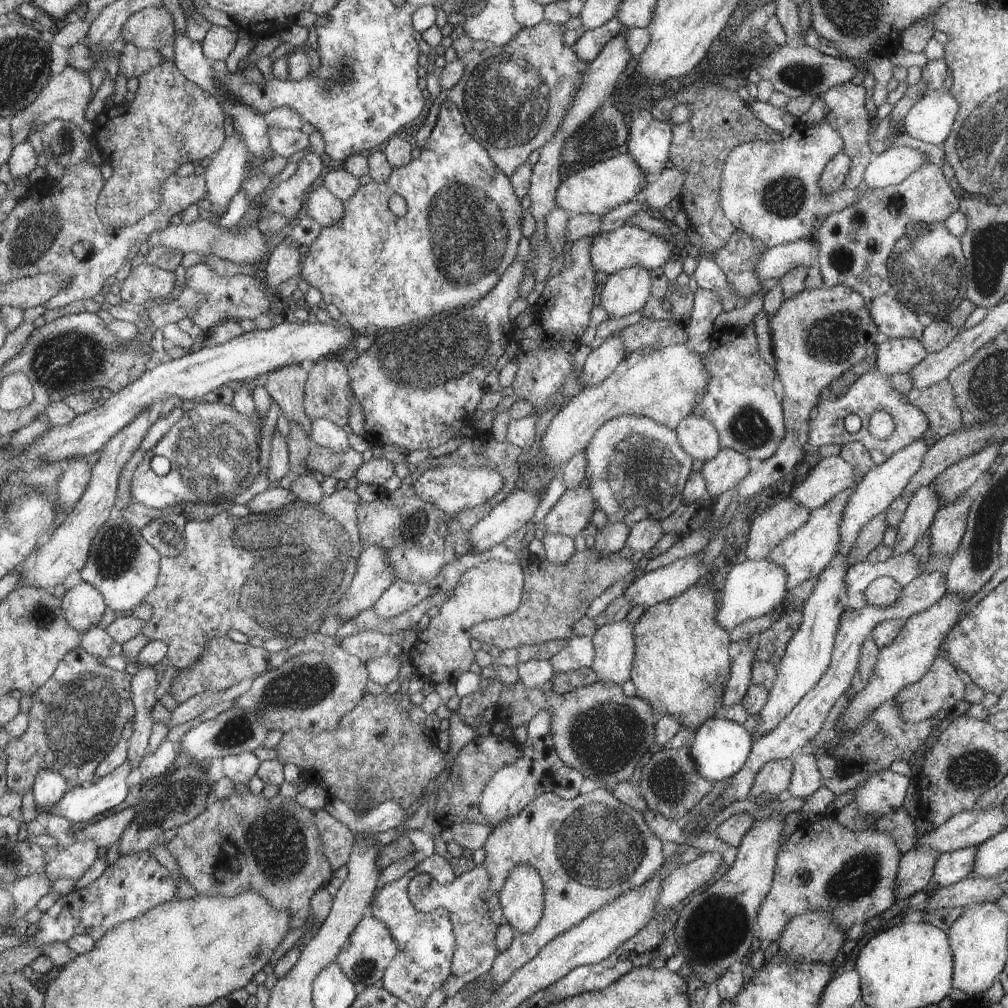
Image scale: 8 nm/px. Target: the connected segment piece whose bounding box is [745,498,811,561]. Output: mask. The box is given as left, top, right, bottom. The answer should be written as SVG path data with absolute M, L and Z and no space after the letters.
M786 498L773 503L757 517L751 516L746 558L753 561L766 559L781 541L802 527L810 516L810 509Z

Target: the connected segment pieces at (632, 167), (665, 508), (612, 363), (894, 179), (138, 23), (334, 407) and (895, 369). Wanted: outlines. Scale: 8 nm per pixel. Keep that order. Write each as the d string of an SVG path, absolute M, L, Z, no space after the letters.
M629 153L619 154L609 159L597 162L596 164L586 164L584 169L578 164L560 164L560 183L559 190L556 191L556 204L558 208L564 209L569 215L581 215L590 213L593 215L605 215L607 212L614 211L616 207L628 201L634 200L640 191L644 191L650 179L638 164L635 158Z
M620 415L615 419L610 420L608 423L603 424L598 431L595 432L594 438L588 443L585 455L587 456L587 467L585 470L586 478L588 478L589 489L592 496L595 497L595 502L597 506L604 510L607 514L608 522L611 523L624 523L630 528L634 524L638 523L641 519L653 518L656 521L661 521L666 519L667 516L674 514L680 506L684 504L683 502L683 490L687 484L687 480L690 478L692 471L692 458L685 450L683 445L679 443L678 433L675 429L668 428L667 425L658 424L651 418L643 417L640 415Z
M613 334L599 348L588 355L579 375L581 384L586 387L598 386L622 362L626 356L625 348L620 337Z
M890 147L877 155L866 167L863 182L870 189L900 184L926 162L926 156L911 147Z
M148 7L127 18L119 34L120 44L133 44L139 49L160 51L163 46L173 42L173 19L166 10Z
M319 360L308 373L305 384L305 411L311 421L326 419L348 429L348 412L352 404L352 380L346 363L342 360Z
M910 337L887 338L875 353L875 369L887 375L909 373L928 354L918 339Z

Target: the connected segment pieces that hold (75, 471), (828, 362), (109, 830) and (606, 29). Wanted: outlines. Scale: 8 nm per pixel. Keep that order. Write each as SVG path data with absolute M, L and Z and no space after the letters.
M86 457L66 461L66 464L55 491L58 494L57 503L61 510L68 514L75 510L76 503L83 498L84 491L87 490L91 480L91 466L88 466Z
M844 285L832 288L804 289L793 299L785 300L778 312L770 318L769 334L771 335L771 347L776 360L776 372L780 382L783 384L783 424L785 428L784 436L778 443L777 449L770 458L764 459L756 471L750 471L746 478L737 485L739 498L748 501L758 492L768 486L777 484L782 478L788 476L794 466L806 456L804 444L808 442L808 428L810 428L810 412L814 404L818 402L820 392L834 382L838 376L842 376L850 366L866 358L866 350L876 342L876 323L872 322L866 300L864 296L855 289Z
M136 806L128 807L121 812L83 827L79 837L94 841L98 848L110 848L119 842L125 828L134 822L136 814L138 814Z
M614 17L612 20L606 21L606 24L601 27L584 31L572 48L575 49L581 61L587 64L591 63L599 55L602 48L612 38L615 38L616 34L624 30L626 28L624 28L623 23Z

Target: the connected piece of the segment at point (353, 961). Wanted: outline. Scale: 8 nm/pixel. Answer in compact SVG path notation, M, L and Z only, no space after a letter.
M370 914L355 926L346 946L340 950L337 962L352 982L356 983L357 989L365 989L371 984L380 982L385 968L394 962L397 955L396 941L388 925Z

